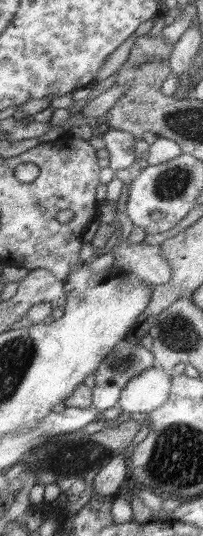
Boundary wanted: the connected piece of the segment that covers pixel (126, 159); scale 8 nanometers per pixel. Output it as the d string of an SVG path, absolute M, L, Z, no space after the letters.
M104 127L99 134L104 141L105 150L108 151L109 168L114 173L128 168L135 160L134 137L123 130Z

